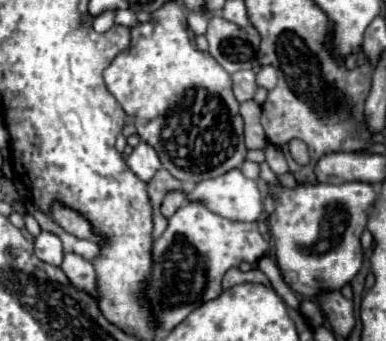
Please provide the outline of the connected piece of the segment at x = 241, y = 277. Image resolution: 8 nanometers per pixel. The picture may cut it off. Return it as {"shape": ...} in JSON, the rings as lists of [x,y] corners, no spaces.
{"shape":[[[230,269],[226,275],[224,275],[224,281],[222,281],[222,289],[230,289],[234,285],[242,285],[242,283],[258,283],[258,285],[266,285],[266,287],[272,287],[268,277],[256,269],[256,271],[240,271],[240,269]]]}

